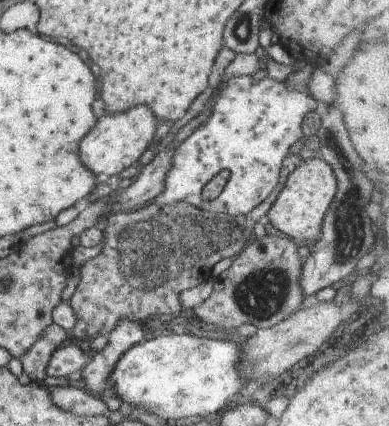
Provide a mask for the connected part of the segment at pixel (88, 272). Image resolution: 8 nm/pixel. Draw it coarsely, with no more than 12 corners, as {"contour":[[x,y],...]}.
{"contour":[[301,161],[245,215],[186,202],[109,216],[68,301],[79,341],[175,321]]}

